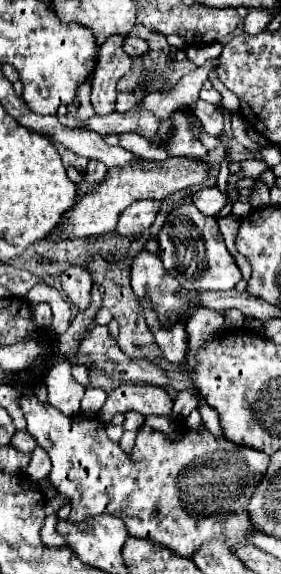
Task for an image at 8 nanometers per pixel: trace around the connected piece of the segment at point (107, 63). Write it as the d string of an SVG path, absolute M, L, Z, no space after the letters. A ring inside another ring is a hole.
M112 36L98 52L98 64L92 80L92 106L96 114L114 112L116 82L130 70L132 58L122 50L124 36Z

